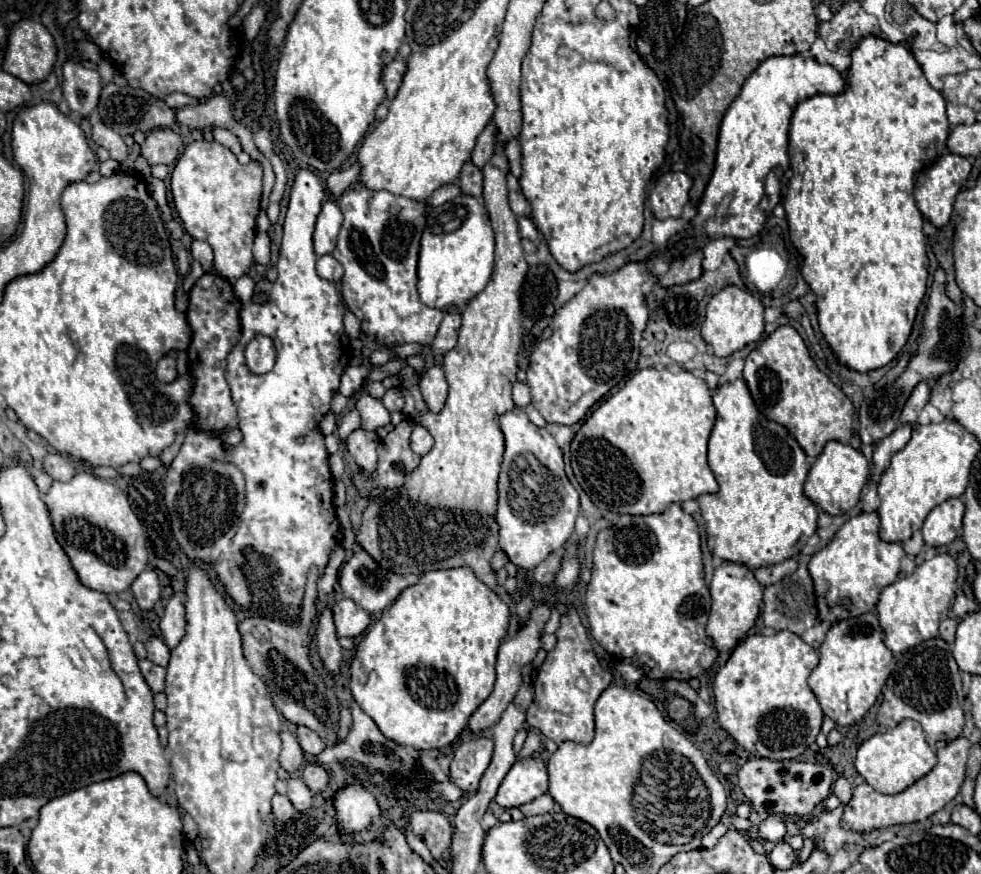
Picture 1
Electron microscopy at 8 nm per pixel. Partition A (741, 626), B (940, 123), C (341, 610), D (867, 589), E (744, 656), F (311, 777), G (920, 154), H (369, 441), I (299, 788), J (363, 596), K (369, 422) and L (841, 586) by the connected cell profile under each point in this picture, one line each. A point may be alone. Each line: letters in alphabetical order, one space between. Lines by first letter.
A
B G
C
D L
E
F
H
I
J
K

